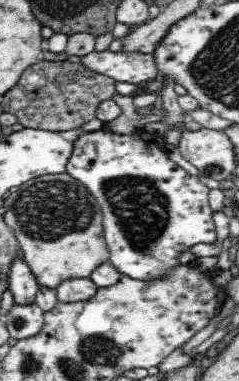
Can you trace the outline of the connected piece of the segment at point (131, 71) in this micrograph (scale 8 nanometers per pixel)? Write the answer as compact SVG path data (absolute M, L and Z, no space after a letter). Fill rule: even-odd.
M94 51L81 56L79 64L90 72L103 74L112 80L128 84L157 81L159 74L154 64L153 53Z

